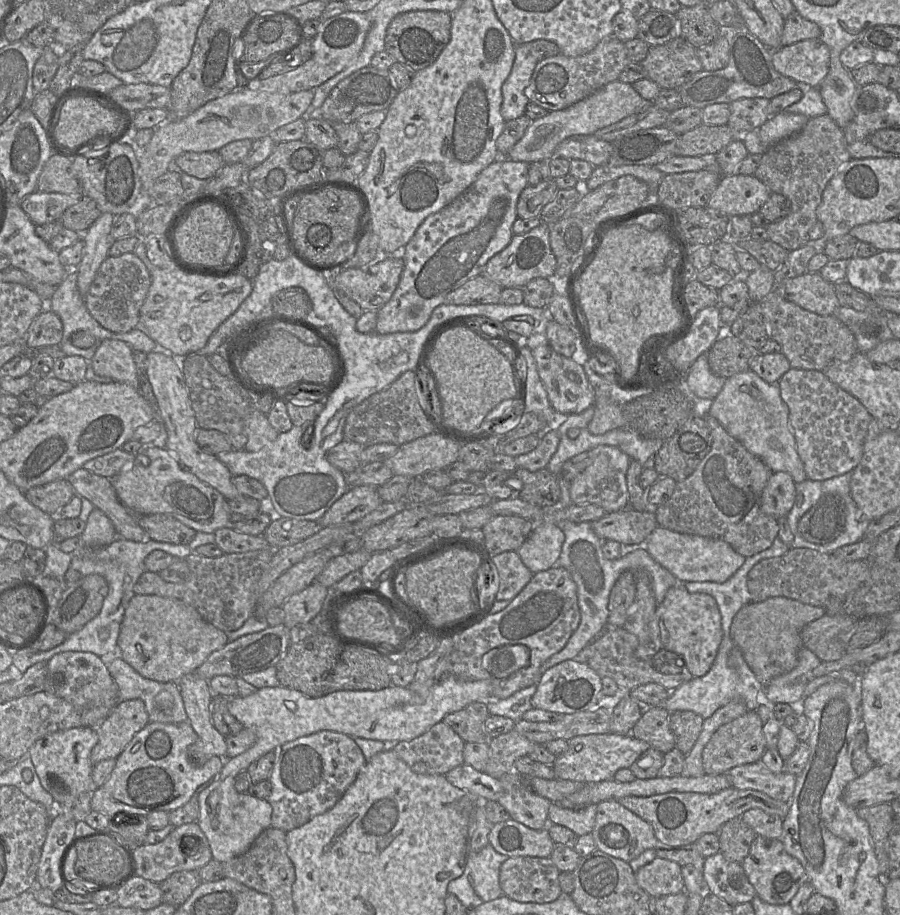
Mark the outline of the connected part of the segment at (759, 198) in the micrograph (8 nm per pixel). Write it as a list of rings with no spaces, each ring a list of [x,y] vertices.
[[[754,175],[722,176],[707,207],[729,217],[758,212],[771,191]]]

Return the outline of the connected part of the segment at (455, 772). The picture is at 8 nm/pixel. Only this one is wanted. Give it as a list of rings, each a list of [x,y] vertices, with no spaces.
[[[463,763],[444,775],[455,787],[468,791],[481,801],[497,801],[502,795],[502,785],[485,772],[479,772],[472,766]]]

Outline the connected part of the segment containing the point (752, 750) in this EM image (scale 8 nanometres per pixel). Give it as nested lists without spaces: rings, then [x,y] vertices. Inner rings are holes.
[[[747,710],[744,715],[720,726],[703,749],[702,762],[705,773],[726,774],[733,767],[760,761],[767,749],[763,725],[756,710]]]

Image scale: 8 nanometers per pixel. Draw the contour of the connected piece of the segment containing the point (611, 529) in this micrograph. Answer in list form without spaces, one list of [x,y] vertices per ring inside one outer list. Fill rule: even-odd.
[[[628,507],[618,512],[607,513],[590,523],[602,541],[619,542],[625,549],[644,547],[647,538],[658,526],[653,508],[637,511]]]

